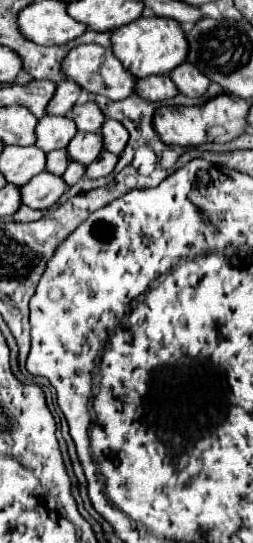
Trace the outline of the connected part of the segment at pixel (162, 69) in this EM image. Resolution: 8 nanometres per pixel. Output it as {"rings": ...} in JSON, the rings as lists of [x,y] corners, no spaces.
{"rings":[[[140,17],[112,31],[112,51],[128,71],[142,79],[148,75],[170,73],[172,69],[182,65],[188,57],[188,41],[178,21],[164,17]]]}

